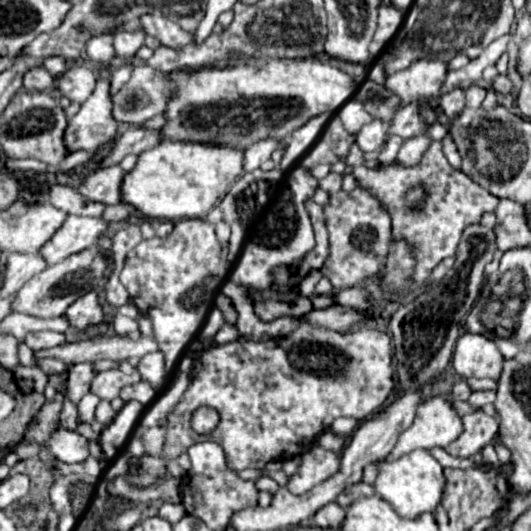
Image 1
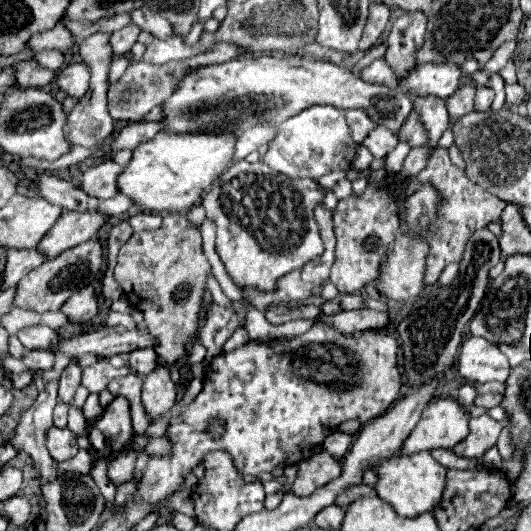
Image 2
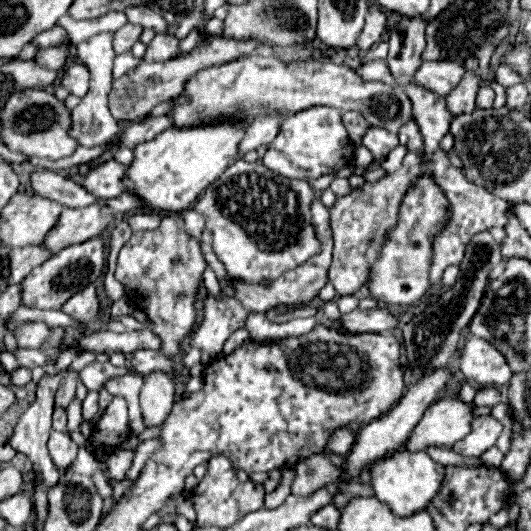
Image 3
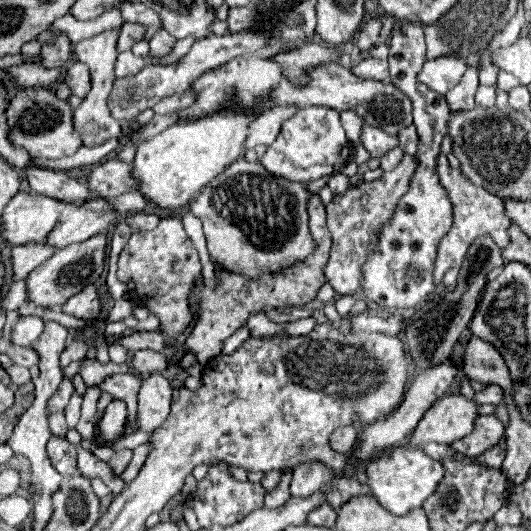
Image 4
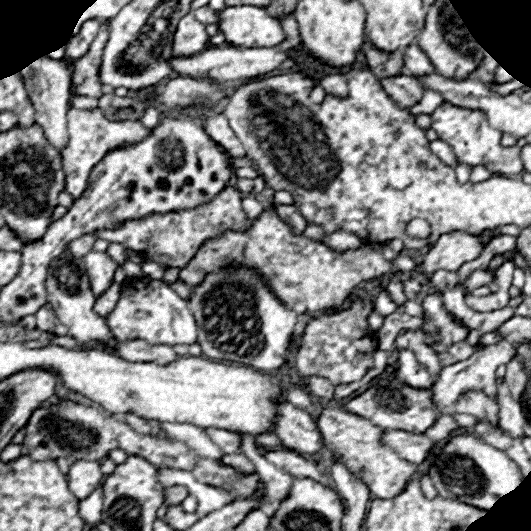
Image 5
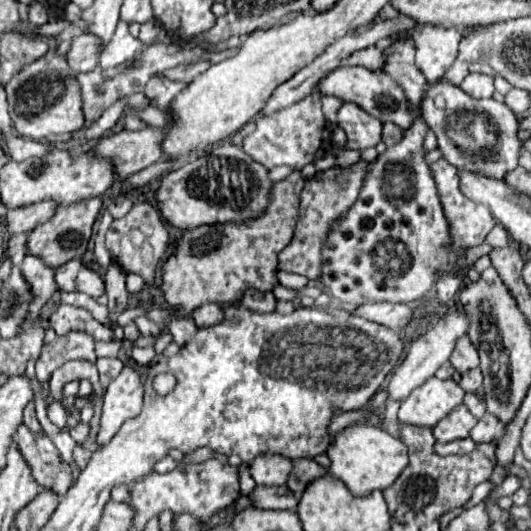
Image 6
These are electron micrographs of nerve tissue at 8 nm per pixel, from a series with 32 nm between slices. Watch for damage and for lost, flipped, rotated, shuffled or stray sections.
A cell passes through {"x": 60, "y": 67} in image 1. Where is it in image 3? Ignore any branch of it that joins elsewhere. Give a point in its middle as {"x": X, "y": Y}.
{"x": 54, "y": 59}

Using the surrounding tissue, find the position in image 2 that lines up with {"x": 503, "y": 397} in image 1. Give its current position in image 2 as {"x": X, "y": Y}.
{"x": 507, "y": 400}

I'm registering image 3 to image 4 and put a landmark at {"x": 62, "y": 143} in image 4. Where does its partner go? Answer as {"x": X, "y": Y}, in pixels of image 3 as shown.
{"x": 62, "y": 143}

